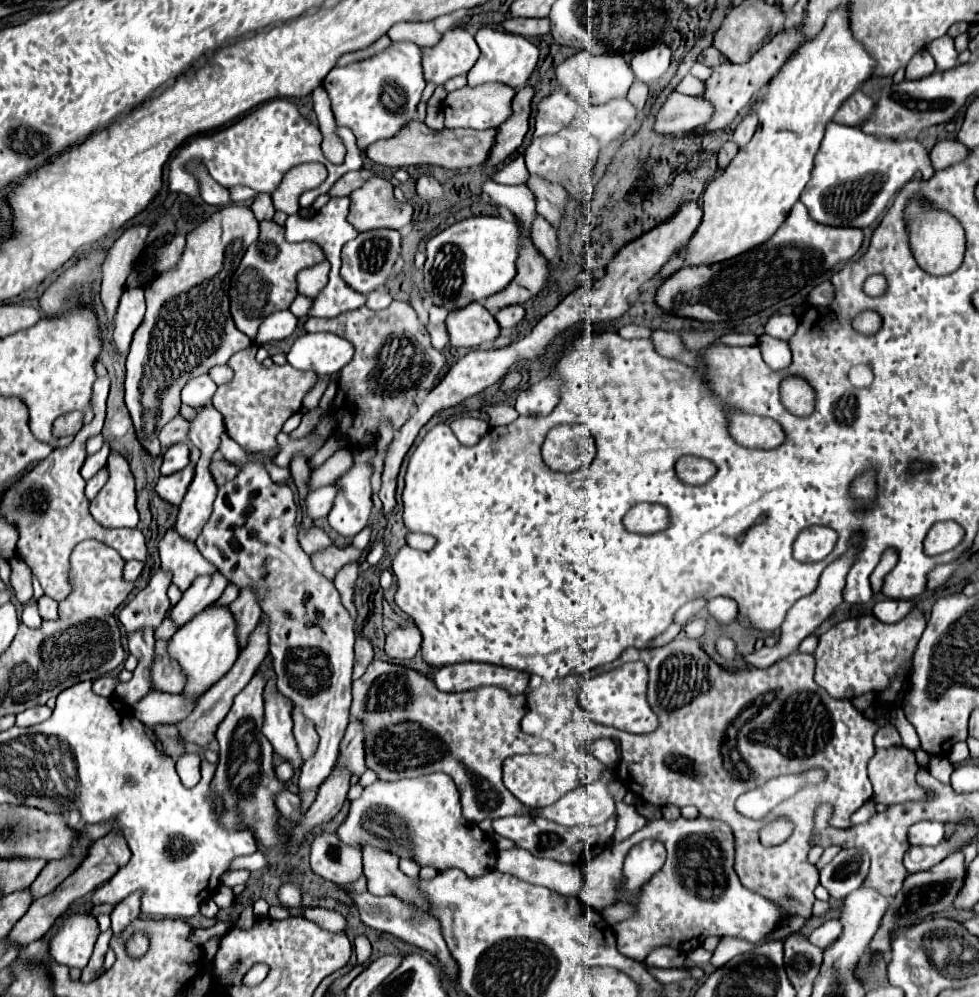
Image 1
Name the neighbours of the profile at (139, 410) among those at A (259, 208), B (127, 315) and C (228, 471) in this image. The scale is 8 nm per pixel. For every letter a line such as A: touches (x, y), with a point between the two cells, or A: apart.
A: touches (253, 214)
B: touches (141, 322)
C: apart

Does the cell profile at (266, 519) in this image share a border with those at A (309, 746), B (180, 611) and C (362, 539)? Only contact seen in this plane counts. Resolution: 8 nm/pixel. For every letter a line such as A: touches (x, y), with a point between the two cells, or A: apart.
A: touches (314, 728)
B: touches (224, 576)
C: apart

